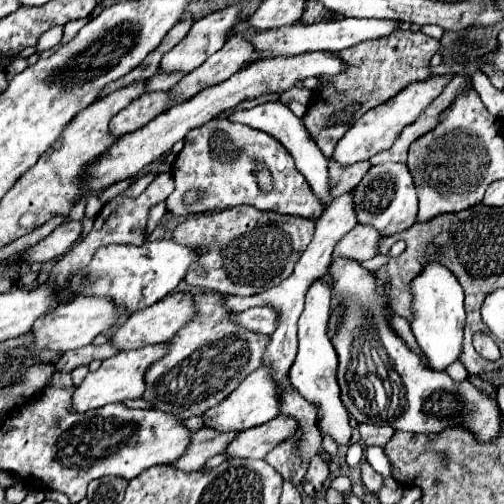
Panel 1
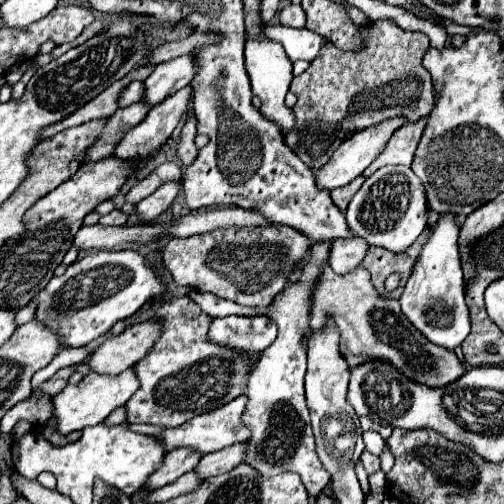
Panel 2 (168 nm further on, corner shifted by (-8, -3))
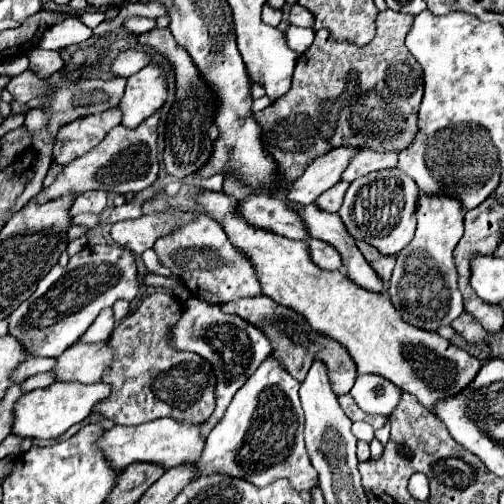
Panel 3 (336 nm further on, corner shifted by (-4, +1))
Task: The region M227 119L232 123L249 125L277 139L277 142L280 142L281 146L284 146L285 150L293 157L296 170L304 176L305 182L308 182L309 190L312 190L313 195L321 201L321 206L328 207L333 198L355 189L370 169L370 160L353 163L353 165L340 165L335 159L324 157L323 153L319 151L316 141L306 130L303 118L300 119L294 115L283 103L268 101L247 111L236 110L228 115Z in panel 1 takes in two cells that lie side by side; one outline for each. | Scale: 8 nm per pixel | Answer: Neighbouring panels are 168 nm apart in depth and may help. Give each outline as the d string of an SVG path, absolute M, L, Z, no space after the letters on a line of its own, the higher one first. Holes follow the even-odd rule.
M268 101L247 111L236 110L228 115L227 119L232 123L249 125L277 139L277 142L280 142L281 146L284 146L285 150L293 157L296 170L304 176L305 182L308 182L309 190L312 190L313 195L321 201L321 206L328 207L329 203L333 201L328 168L329 158L324 157L323 153L319 151L316 141L306 130L303 118L300 119L300 117L294 115L283 103Z
M329 158L328 168L332 197L340 197L351 189L355 189L364 175L367 175L370 166L370 160L353 163L353 165L340 165L335 159Z

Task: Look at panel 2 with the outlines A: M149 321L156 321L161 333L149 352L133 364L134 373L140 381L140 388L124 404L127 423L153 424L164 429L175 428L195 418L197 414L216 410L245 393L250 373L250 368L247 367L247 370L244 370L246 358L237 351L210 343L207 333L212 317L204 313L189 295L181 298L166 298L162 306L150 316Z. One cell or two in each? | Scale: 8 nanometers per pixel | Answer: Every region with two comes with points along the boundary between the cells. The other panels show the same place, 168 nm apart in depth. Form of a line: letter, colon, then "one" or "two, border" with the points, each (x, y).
A: one

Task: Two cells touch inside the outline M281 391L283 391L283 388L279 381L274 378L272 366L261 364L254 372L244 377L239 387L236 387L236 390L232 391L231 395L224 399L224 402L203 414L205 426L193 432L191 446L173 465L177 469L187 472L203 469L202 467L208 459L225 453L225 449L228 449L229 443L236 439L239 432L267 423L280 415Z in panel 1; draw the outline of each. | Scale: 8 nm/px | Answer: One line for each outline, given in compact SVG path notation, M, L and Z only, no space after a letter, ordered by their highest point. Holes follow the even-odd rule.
M261 364L254 372L244 377L239 387L236 387L236 390L232 391L231 395L224 399L224 402L203 414L203 423L217 431L236 432L267 423L281 414L281 391L283 388L279 381L274 378L272 366Z
M203 426L193 432L191 446L173 465L181 471L199 471L208 459L225 453L229 443L232 443L238 434L236 431L217 431L213 427Z

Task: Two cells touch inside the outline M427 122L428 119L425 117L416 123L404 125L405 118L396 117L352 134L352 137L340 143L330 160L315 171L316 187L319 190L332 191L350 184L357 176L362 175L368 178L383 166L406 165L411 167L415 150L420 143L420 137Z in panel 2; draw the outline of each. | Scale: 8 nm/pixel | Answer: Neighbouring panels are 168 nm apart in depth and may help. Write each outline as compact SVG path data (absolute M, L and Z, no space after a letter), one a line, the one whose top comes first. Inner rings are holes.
M396 117L388 119L388 121L383 123L380 122L380 125L371 126L361 132L352 134L352 137L340 143L340 146L333 152L330 160L315 171L316 187L319 190L332 191L350 184L354 178L357 178L357 176L360 176L362 172L364 172L365 168L368 167L370 163L376 160L377 155L384 150L388 140L392 137L392 133L396 132L398 128L401 128L404 123L405 118Z
M425 117L416 123L403 125L396 132L393 132L384 150L377 155L374 162L365 168L361 175L364 178L368 178L370 175L376 173L377 170L383 168L383 166L388 165L406 165L411 167L415 150L420 143L420 137L427 122L428 119Z

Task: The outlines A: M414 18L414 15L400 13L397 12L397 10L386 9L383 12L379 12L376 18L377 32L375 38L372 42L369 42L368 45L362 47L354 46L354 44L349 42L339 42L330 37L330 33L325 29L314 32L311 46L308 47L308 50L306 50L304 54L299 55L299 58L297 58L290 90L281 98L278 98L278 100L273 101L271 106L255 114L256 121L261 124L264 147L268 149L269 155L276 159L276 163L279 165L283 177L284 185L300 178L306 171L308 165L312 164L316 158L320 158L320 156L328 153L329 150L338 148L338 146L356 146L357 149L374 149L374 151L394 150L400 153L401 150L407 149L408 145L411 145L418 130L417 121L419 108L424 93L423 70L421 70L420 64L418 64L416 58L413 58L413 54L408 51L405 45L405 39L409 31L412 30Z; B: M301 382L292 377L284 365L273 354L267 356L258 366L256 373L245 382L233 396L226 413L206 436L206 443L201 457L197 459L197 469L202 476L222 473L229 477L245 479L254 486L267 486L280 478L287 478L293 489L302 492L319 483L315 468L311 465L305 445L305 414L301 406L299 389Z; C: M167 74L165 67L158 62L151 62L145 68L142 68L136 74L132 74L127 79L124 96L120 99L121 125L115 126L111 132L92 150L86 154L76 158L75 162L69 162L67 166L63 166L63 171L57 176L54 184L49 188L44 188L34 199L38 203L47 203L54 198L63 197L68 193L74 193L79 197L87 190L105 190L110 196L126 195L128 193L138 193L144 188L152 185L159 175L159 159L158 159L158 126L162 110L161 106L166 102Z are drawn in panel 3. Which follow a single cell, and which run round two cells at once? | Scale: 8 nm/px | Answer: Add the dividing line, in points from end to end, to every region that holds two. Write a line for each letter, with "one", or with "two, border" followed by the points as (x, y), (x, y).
A: one
B: one
C: two, border (159, 109), (143, 119), (134, 128), (121, 125)

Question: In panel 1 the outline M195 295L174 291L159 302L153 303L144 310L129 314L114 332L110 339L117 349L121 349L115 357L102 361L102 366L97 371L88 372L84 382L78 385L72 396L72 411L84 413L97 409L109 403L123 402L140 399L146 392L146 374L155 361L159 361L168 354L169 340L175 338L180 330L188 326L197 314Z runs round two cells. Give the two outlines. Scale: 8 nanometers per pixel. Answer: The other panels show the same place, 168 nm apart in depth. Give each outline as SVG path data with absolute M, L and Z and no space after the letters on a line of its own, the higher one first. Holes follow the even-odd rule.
M174 291L174 293L171 292L171 294L160 299L159 302L145 307L144 310L136 311L136 314L129 314L129 317L110 334L111 341L117 349L122 351L169 342L175 338L176 334L179 334L180 330L183 330L184 327L188 326L188 323L195 319L197 303L194 297L195 295L190 292Z
M169 342L148 345L140 349L120 351L115 357L102 361L97 371L88 372L84 382L78 385L72 396L72 411L84 413L97 409L109 403L140 399L146 392L146 374L155 361L159 361L168 354Z

